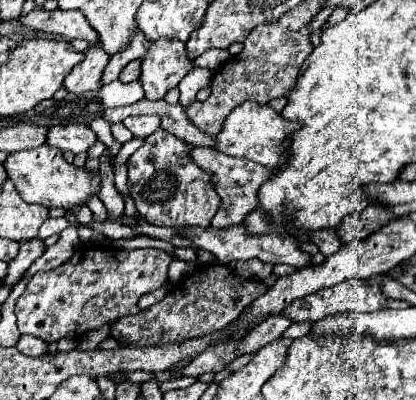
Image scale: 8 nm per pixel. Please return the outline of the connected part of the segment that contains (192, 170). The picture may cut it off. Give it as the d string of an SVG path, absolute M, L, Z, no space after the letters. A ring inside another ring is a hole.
M160 128L146 136L142 146L128 158L128 186L138 214L156 226L210 224L220 208L220 196L214 192L212 174L192 162L192 144Z

